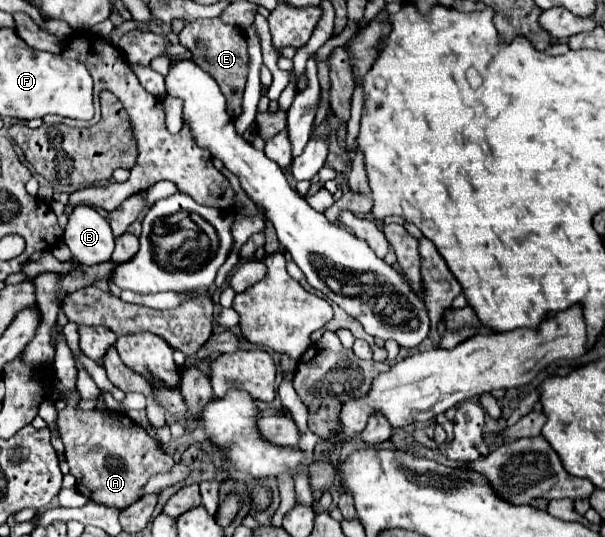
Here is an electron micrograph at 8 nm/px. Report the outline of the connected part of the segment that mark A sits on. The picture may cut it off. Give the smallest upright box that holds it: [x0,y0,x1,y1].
[57,389,175,509]

